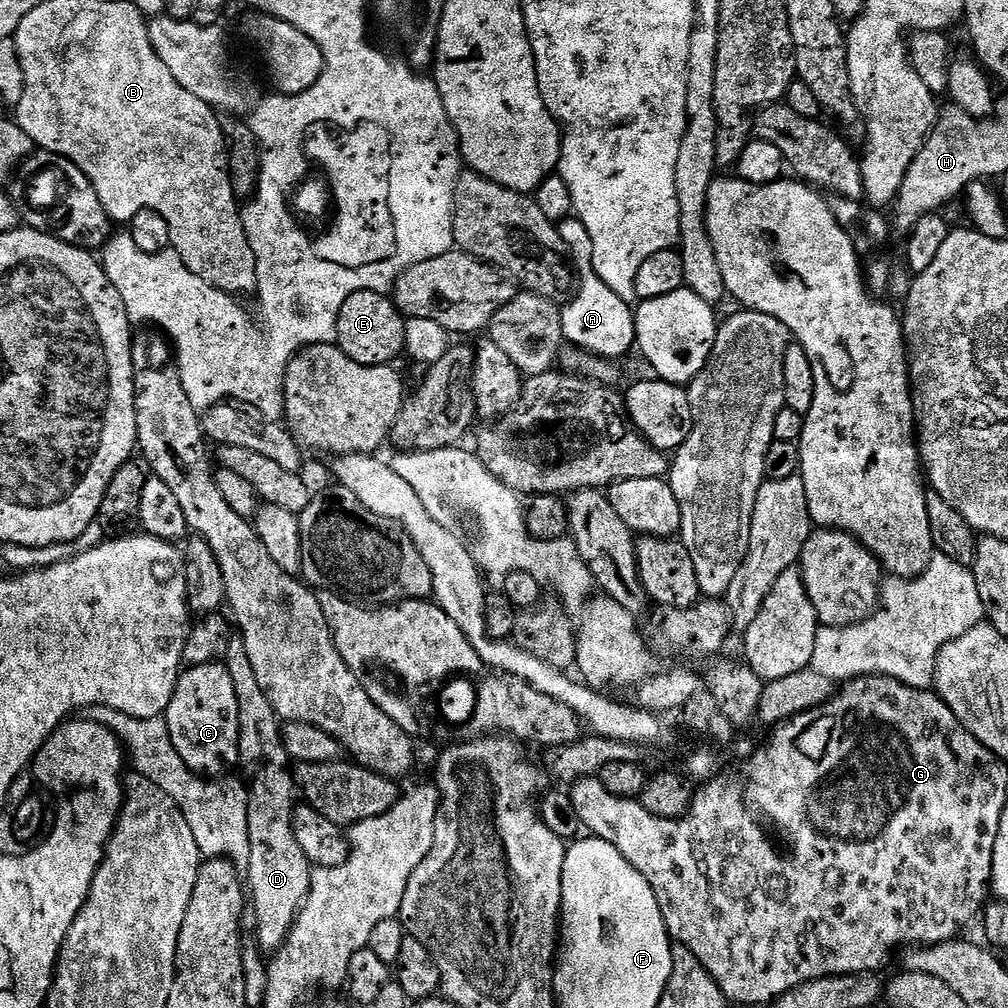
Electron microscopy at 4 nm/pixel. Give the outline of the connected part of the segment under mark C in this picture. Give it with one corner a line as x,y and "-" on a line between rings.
223,663
185,667
163,717
168,724
174,750
178,750
182,762
186,762
189,770
197,776
224,778
231,768
241,767
238,693
234,690
230,670

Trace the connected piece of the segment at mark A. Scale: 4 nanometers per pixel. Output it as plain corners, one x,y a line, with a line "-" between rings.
567,218
560,221
558,231
565,249
579,269
578,287
560,309
565,341
573,348
582,348
604,360
619,361
619,356
624,356
631,348
633,351
637,347
633,305
622,302
622,298
618,298
618,294
614,294
614,290
610,290
610,286
606,286
606,282
602,282
602,278
598,278
598,274
592,269
594,242
590,238
590,230
586,230
580,219

